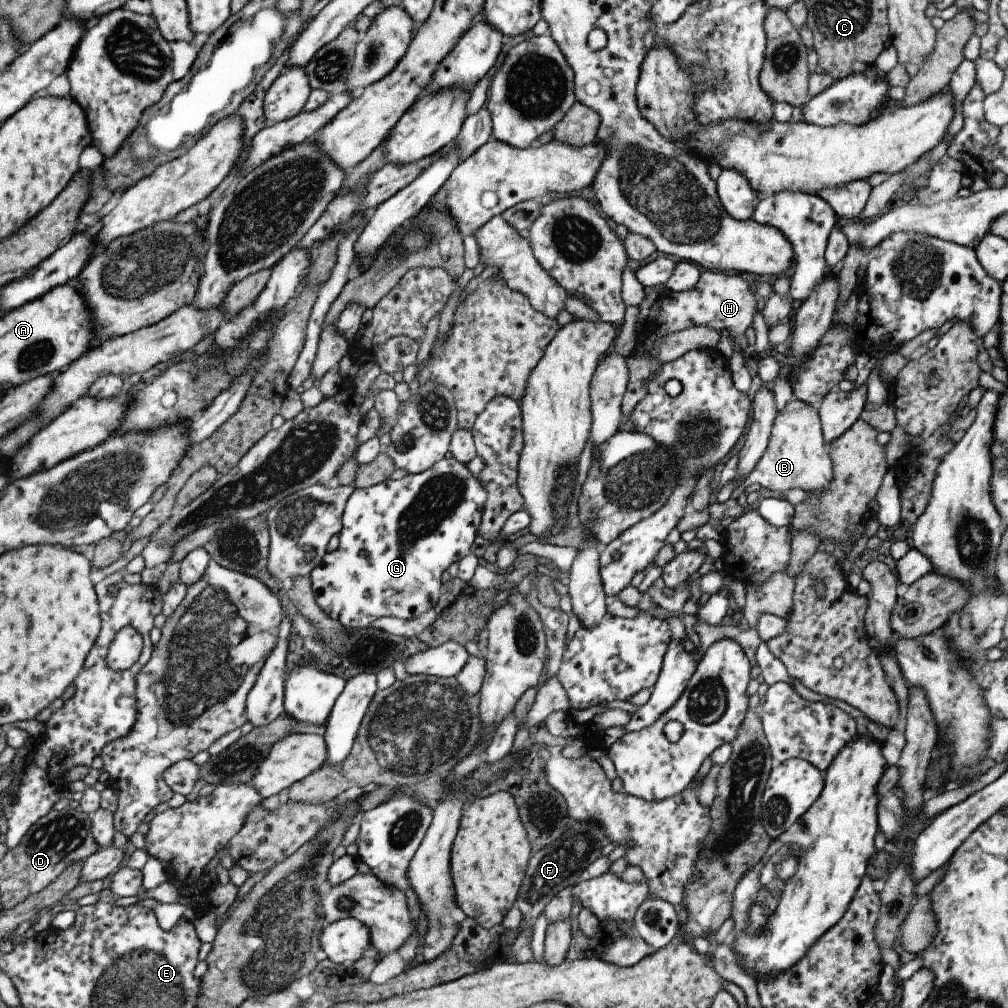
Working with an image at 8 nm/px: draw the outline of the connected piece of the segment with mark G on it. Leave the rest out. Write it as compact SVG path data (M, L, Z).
M444 457L434 462L428 469L417 474L407 473L400 479L387 479L379 484L351 491L347 498L342 512L342 527L338 532L338 546L334 551L326 552L321 562L310 570L309 580L310 587L313 591L313 598L316 605L321 608L324 613L341 623L342 626L349 630L361 630L369 627L369 623L373 619L385 616L393 616L398 619L411 619L413 616L418 617L429 609L432 609L439 594L439 586L441 583L441 572L445 570L449 564L459 562L469 552L469 546L475 538L477 525L480 523L483 505L486 499L486 492L481 483L473 477L464 464L458 463L453 457L445 459Z

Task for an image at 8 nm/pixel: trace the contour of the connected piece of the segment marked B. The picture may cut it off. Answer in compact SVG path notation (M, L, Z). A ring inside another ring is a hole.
M789 400L772 420L765 450L749 474L731 490L729 498L735 503L744 489L757 482L759 486L775 492L800 488L807 494L827 492L832 477L832 464L827 445L823 442L818 410L800 400Z

